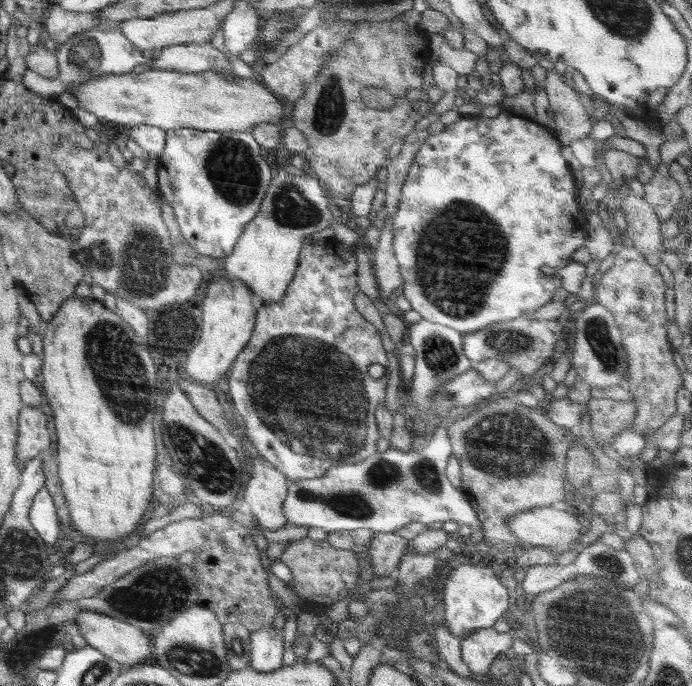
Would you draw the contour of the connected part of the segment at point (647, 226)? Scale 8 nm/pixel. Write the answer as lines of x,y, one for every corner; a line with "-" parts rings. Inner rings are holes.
628,194
621,202
626,214
626,237
632,240
634,248
642,254
660,254
664,237
660,232
659,218
654,208
640,196

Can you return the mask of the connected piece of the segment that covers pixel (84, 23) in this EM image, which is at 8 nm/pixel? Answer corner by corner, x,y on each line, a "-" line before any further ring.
54,6
46,16
46,25
43,37
50,37
57,45
65,43
73,34
96,28
98,11
74,12

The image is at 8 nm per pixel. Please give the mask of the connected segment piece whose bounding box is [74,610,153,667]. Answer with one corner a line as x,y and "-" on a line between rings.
80,610
74,621
76,621
76,632
79,632
90,646
120,662
124,667
151,661
152,636
144,634
138,627
92,610

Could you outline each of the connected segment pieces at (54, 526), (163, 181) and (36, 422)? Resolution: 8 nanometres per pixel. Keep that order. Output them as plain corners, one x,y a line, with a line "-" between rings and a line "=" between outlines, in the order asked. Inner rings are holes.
45,486
34,497
30,507
29,520
48,547
51,547
58,540
60,521
53,498
=
182,127
166,131
165,147
158,158
158,192
172,206
186,242
200,254
224,259
232,254
244,226
259,211
273,178
261,152
262,148
251,132
214,132
=
38,407
22,410
22,438
18,442
18,462
26,464
36,455
49,450
48,416

